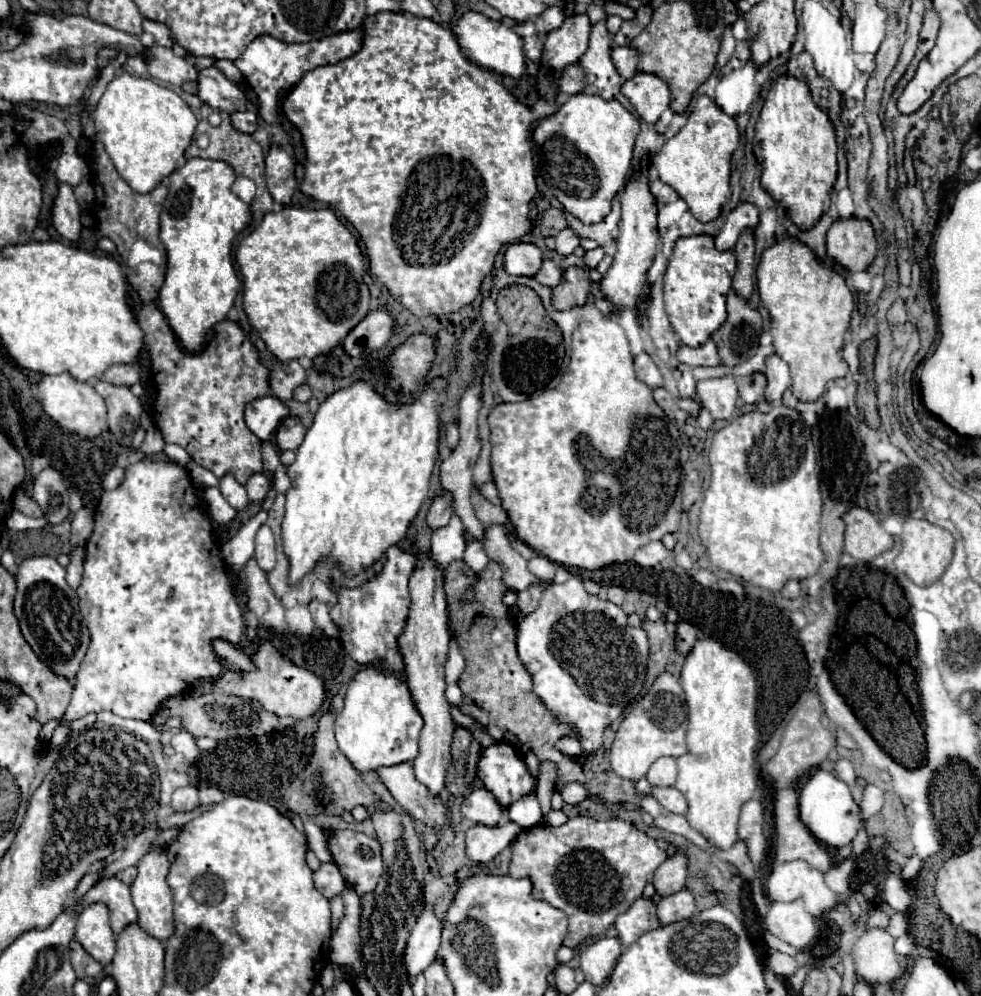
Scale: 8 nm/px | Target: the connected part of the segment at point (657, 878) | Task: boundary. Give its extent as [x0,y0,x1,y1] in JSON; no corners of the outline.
[654,850,688,896]

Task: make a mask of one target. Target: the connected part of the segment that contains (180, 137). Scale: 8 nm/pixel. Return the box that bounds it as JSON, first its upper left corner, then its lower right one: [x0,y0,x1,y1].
[96,72,196,194]

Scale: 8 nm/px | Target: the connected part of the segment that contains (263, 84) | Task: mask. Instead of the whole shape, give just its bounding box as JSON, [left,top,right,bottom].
[234,30,362,124]

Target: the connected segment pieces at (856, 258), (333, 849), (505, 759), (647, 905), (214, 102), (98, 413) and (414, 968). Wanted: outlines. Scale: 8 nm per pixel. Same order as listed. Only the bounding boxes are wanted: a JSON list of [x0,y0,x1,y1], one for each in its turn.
[[826,218,876,272],[328,830,384,896],[478,744,536,808],[616,898,660,946],[198,68,246,112],[36,374,106,438],[404,906,442,980]]

